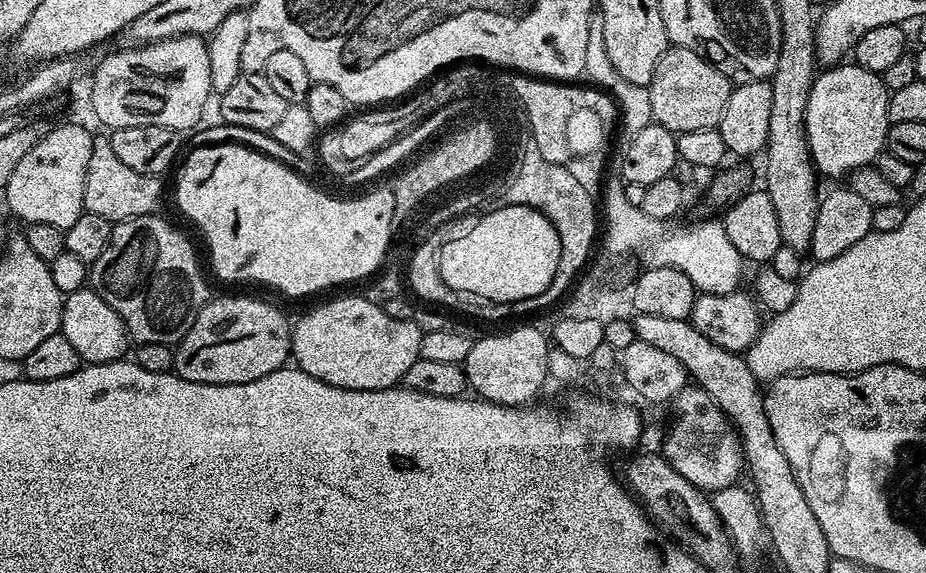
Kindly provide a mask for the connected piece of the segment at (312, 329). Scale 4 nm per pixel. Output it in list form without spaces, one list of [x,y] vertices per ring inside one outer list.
[[[343,294],[337,300],[328,300],[325,304],[320,304],[317,308],[312,308],[300,321],[292,324],[292,355],[295,367],[302,369],[306,374],[310,374],[314,378],[318,378],[322,382],[326,382],[335,388],[349,388],[350,390],[382,390],[383,388],[395,388],[403,381],[406,370],[410,370],[410,366],[414,366],[414,362],[420,359],[420,347],[422,346],[422,338],[425,334],[423,327],[416,325],[415,319],[399,320],[398,318],[390,318],[390,314],[384,312],[381,305],[367,301],[361,294]]]

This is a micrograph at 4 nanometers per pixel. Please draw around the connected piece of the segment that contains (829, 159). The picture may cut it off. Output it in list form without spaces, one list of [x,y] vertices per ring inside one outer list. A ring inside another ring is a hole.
[[[855,62],[825,67],[817,75],[806,102],[804,129],[812,162],[821,177],[847,177],[850,170],[869,167],[885,151],[889,95],[887,86],[877,73]]]

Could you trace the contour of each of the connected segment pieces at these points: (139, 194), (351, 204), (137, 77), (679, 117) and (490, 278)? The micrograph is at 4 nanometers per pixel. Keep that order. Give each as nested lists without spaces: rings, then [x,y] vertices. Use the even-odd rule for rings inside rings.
[[[93,135],[90,166],[86,166],[84,211],[98,214],[113,222],[153,215],[159,209],[156,207],[160,204],[160,183],[161,177],[137,174],[130,170],[130,166],[123,164],[114,154],[107,135]]]
[[[208,144],[205,148],[194,149],[188,157],[186,156],[183,157],[184,165],[182,160],[179,165],[180,173],[176,176],[176,204],[180,207],[181,214],[190,223],[196,224],[197,230],[204,235],[204,240],[208,243],[208,256],[212,259],[212,268],[224,280],[245,280],[248,284],[265,284],[266,287],[273,288],[284,296],[312,296],[315,292],[330,287],[331,284],[347,286],[353,274],[367,271],[371,264],[375,264],[378,254],[383,253],[386,224],[394,215],[394,194],[391,187],[376,188],[373,192],[358,197],[357,200],[339,200],[336,196],[327,196],[326,193],[319,192],[314,185],[307,184],[298,173],[291,172],[286,165],[279,164],[278,161],[271,160],[270,157],[263,156],[252,148],[243,148],[240,144]]]
[[[175,36],[172,40],[161,41],[164,48],[160,48],[160,56],[164,56],[164,60],[156,60],[156,72],[152,72],[152,68],[140,68],[140,64],[144,64],[144,56],[118,56],[116,53],[106,55],[104,61],[99,61],[100,68],[100,100],[96,100],[96,106],[90,110],[93,117],[97,117],[105,124],[108,130],[121,128],[122,126],[166,126],[172,128],[181,134],[187,133],[187,128],[192,128],[200,120],[200,115],[204,112],[204,107],[208,104],[208,96],[213,95],[210,86],[210,58],[208,57],[207,43],[198,36]]]
[[[669,46],[662,58],[658,58],[654,78],[647,86],[653,121],[677,134],[715,128],[722,118],[722,110],[726,110],[733,87],[733,81],[704,56],[694,54],[694,50]]]
[[[507,209],[482,220],[473,232],[441,249],[444,254],[444,276],[456,288],[472,288],[484,296],[496,296],[505,306],[516,300],[534,298],[554,282],[562,246],[557,230],[538,209]]]

